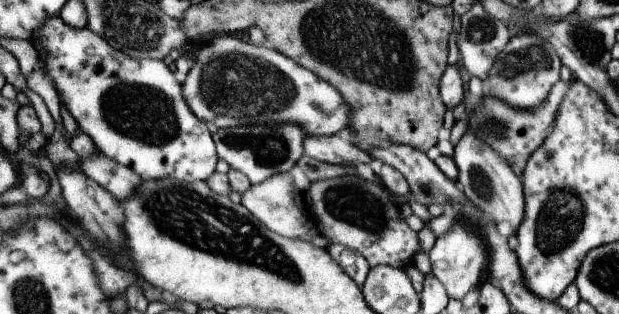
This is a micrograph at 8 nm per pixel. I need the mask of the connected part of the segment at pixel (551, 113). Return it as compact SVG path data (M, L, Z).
M558 81L552 89L548 100L544 101L542 107L534 111L520 111L504 103L502 99L496 99L492 95L484 93L482 101L474 105L470 115L468 115L467 132L474 131L482 141L486 141L496 153L500 153L506 161L512 161L515 155L527 155L529 158L538 151L548 135L554 131L556 119L560 105L564 103L564 98L570 95L572 81Z

